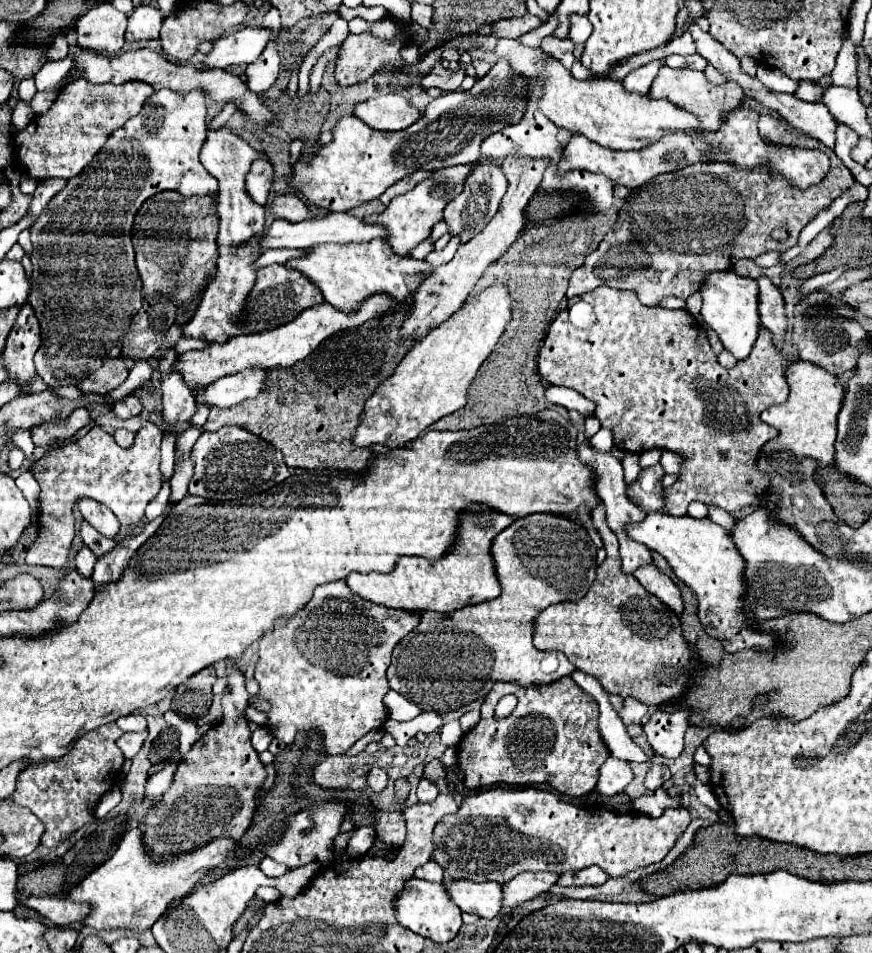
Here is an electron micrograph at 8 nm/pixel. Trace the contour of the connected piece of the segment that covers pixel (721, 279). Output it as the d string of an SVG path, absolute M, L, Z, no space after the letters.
M735 270L709 272L701 284L701 296L703 296L701 316L705 318L707 326L717 332L723 346L737 360L747 358L761 324L757 314L757 282L753 278L737 274Z

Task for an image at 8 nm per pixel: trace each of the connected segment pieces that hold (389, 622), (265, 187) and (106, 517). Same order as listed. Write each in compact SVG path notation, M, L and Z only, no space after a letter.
M345 580L321 584L315 588L313 598L293 616L279 618L275 628L269 634L263 634L259 640L259 660L255 666L255 680L261 690L257 696L251 696L249 704L257 700L269 702L267 724L265 728L285 744L295 740L299 730L319 728L325 736L327 754L335 756L347 752L361 736L369 730L383 728L387 722L387 710L383 706L383 696L389 690L385 672L389 668L391 650L395 644L411 632L419 622L419 612L405 612L385 608L373 602L367 602L353 594Z
M257 158L251 164L249 170L249 178L247 178L247 190L251 194L251 198L259 204L265 202L267 192L273 188L275 182L275 164L267 158Z
M81 498L81 500L77 502L77 506L79 506L83 518L85 518L97 532L101 532L101 534L107 536L107 538L115 538L115 536L117 536L121 524L119 524L119 520L115 518L115 514L113 514L107 506L103 506L101 502L97 502L97 500L93 500L93 498Z

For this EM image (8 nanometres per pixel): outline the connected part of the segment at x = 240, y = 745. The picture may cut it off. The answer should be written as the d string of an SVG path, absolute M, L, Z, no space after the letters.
M227 660L225 666L229 686L221 698L225 716L223 722L215 728L209 728L183 756L171 788L145 816L147 828L143 830L143 834L153 858L193 850L195 846L205 844L217 836L241 838L253 822L257 808L255 794L267 772L259 760L259 754L249 742L251 730L247 728L247 720L243 718L249 700L249 694L245 690L245 676L233 660Z

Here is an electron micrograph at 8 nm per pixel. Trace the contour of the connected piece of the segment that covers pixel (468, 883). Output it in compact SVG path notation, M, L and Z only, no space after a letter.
M445 880L445 890L451 900L463 910L481 918L495 918L501 906L501 886L495 882L473 882L473 880Z

